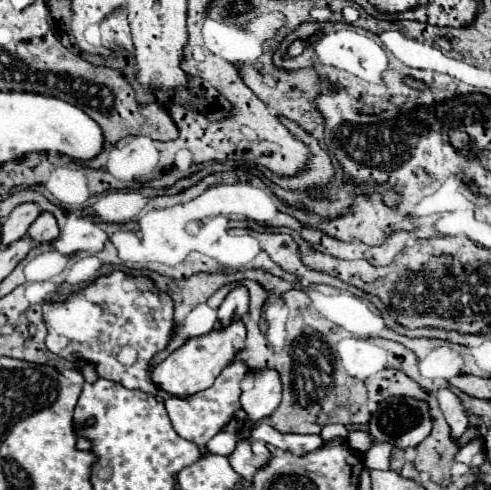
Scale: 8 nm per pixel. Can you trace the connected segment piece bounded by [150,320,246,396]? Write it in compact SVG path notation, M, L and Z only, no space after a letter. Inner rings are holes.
M234 320L226 328L220 328L220 324L216 322L208 334L188 340L182 348L178 348L164 362L160 362L152 370L150 378L160 390L168 392L170 396L192 396L196 392L202 392L210 388L216 376L232 362L232 358L238 352L238 340L244 340L244 338L246 338L246 328L242 320Z

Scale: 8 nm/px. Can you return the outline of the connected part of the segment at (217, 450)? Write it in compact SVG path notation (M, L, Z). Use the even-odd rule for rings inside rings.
M218 432L208 444L206 444L206 452L208 454L224 454L228 456L234 450L236 444L236 434L230 432Z

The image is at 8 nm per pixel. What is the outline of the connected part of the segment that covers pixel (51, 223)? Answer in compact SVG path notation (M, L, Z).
M48 212L40 214L38 220L28 228L28 236L32 238L34 244L46 244L46 242L52 242L52 240L56 240L58 232L60 232L60 230L58 230L58 224L56 224L54 216L48 214Z

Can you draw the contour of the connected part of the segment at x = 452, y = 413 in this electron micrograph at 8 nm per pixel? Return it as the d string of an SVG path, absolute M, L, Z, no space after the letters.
M440 390L436 394L436 398L438 398L440 410L442 410L442 414L450 426L450 438L452 438L452 442L458 442L460 436L468 428L468 416L466 416L458 396L452 390Z

